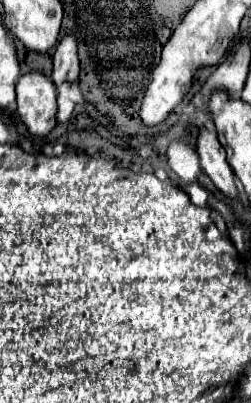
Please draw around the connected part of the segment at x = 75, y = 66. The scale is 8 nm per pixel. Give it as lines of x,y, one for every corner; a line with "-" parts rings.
67,35
59,41
57,51
53,55
53,83
61,87
63,83
77,83
79,81
79,59
77,59
77,45
75,37

